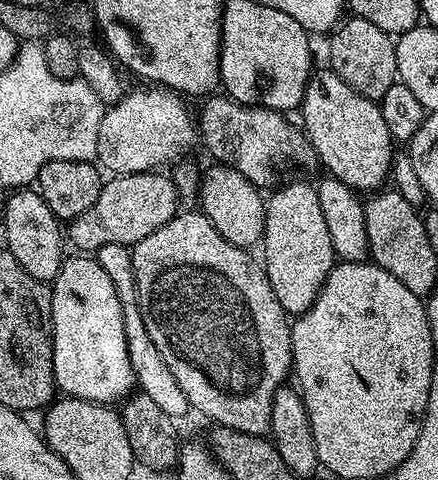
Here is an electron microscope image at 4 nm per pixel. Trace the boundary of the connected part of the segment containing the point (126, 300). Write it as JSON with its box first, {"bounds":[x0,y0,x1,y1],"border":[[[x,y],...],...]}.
{"bounds":[96,244,192,420],"border":[[[104,244],[96,252],[96,257],[100,268],[108,272],[112,284],[116,284],[116,296],[120,300],[120,308],[124,312],[124,336],[128,340],[128,360],[132,364],[132,372],[137,389],[146,394],[166,413],[169,418],[181,420],[186,413],[191,413],[192,407],[188,396],[176,384],[176,376],[168,372],[168,364],[164,364],[164,356],[160,356],[160,351],[156,344],[148,336],[148,328],[144,328],[144,316],[140,316],[138,307],[138,297],[136,296],[136,276],[132,268],[131,247],[124,244]]]}

